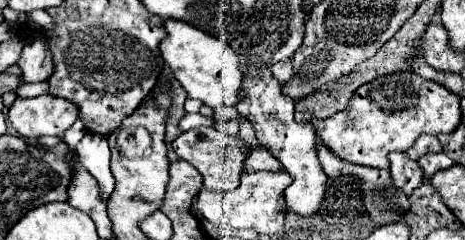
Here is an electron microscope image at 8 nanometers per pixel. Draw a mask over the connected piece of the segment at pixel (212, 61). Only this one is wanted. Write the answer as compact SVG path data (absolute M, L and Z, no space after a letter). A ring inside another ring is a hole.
M164 21L166 37L160 43L162 57L170 67L172 75L186 89L188 97L200 99L204 105L216 109L218 105L234 107L238 103L238 87L242 73L238 69L238 55L218 37L204 33L186 21Z

